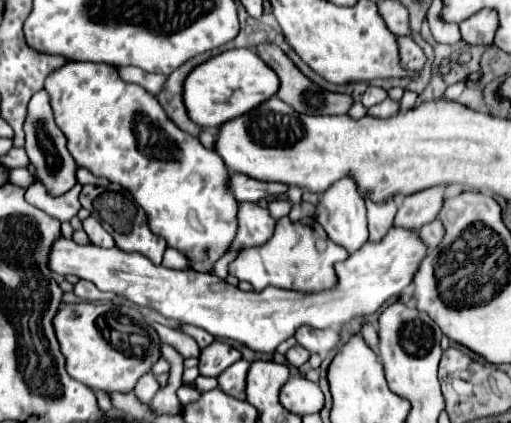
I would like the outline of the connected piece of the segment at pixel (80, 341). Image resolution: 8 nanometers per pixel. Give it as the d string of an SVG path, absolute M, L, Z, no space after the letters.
M112 302L62 304L54 316L54 328L66 356L68 374L94 390L132 392L136 382L152 372L152 366L162 358L162 340L138 306L118 306Z

